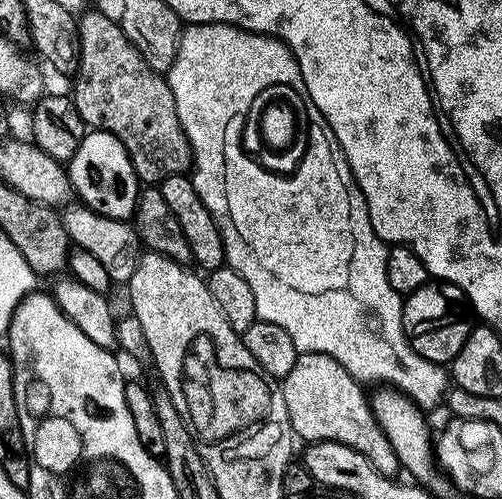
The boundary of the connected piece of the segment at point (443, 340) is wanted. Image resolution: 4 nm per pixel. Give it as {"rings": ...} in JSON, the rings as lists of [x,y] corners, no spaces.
{"rings":[[[428,284],[406,295],[403,303],[403,323],[409,344],[425,360],[444,368],[450,367],[455,358],[461,356],[461,348],[465,348],[465,340],[469,340],[473,329],[472,311],[462,301],[459,303],[457,299],[450,298],[446,292],[442,285]]]}

